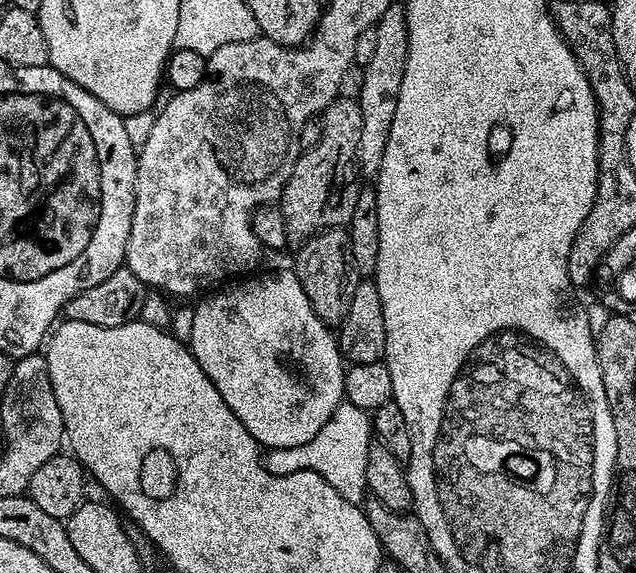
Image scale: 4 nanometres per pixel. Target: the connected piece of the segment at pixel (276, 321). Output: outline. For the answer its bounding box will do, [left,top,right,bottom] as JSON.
[188,270,347,450]

